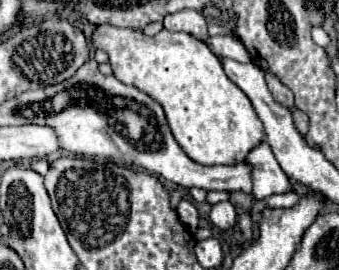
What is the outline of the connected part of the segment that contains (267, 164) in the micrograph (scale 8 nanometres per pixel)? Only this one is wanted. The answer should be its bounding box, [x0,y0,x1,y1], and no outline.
[245,141,293,199]

